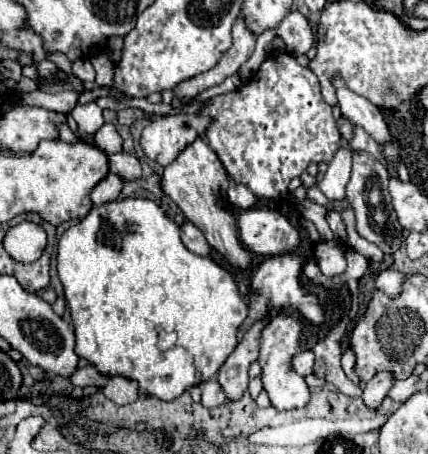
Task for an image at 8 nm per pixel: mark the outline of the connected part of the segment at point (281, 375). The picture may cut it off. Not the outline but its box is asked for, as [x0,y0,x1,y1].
[260,315,310,411]

